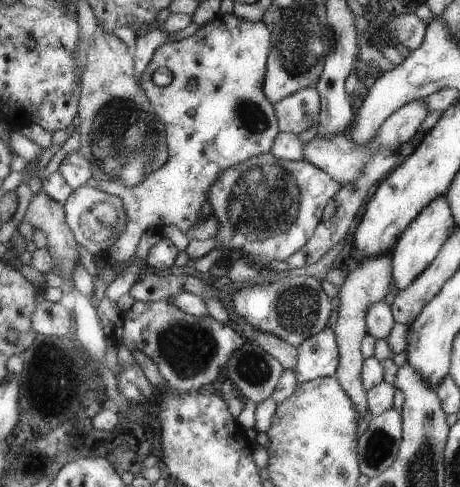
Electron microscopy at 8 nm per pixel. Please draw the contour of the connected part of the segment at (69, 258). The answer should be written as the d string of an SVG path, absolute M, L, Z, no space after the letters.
M40 189L30 199L23 220L29 222L34 229L40 229L46 235L46 250L54 262L54 267L58 267L61 270L60 277L62 278L63 285L60 289L62 292L72 291L75 293L74 286L72 286L72 276L74 265L78 265L79 262L76 251L77 242L73 237L70 227L67 225L62 204L52 200L52 198Z

